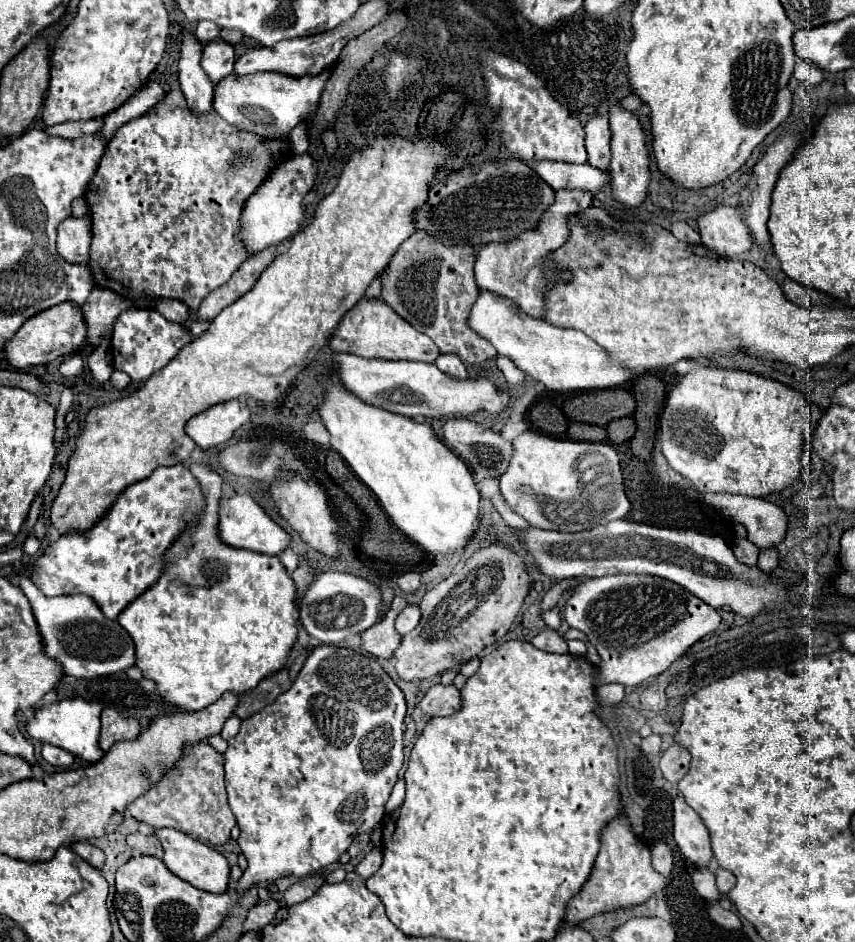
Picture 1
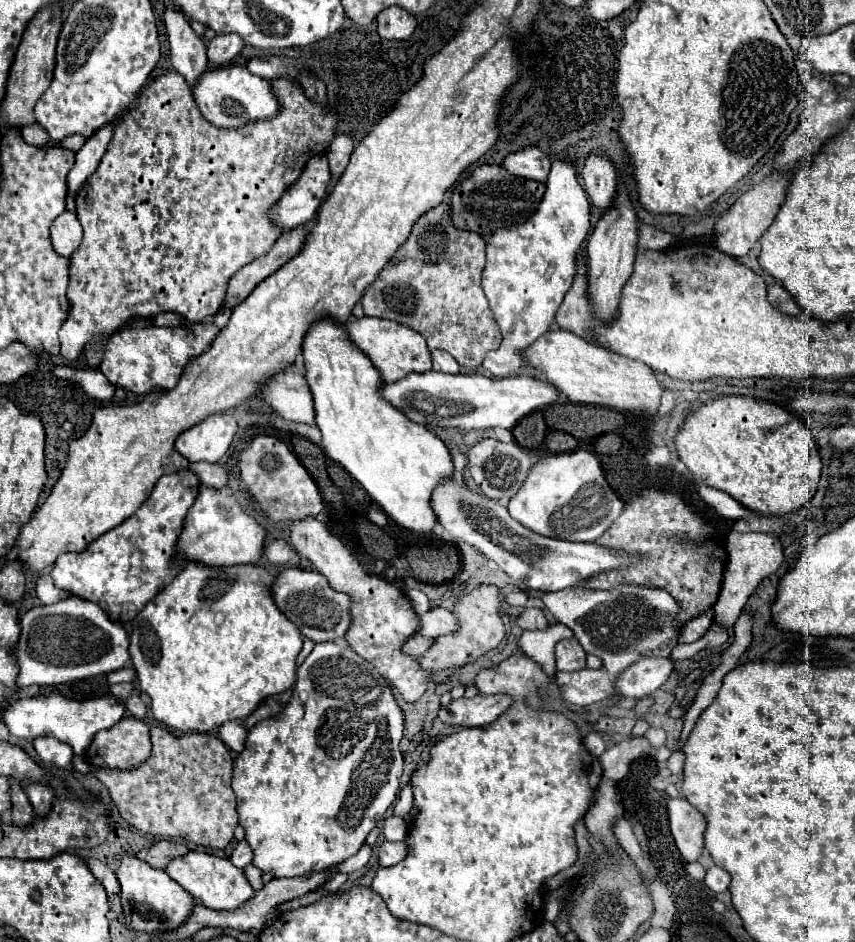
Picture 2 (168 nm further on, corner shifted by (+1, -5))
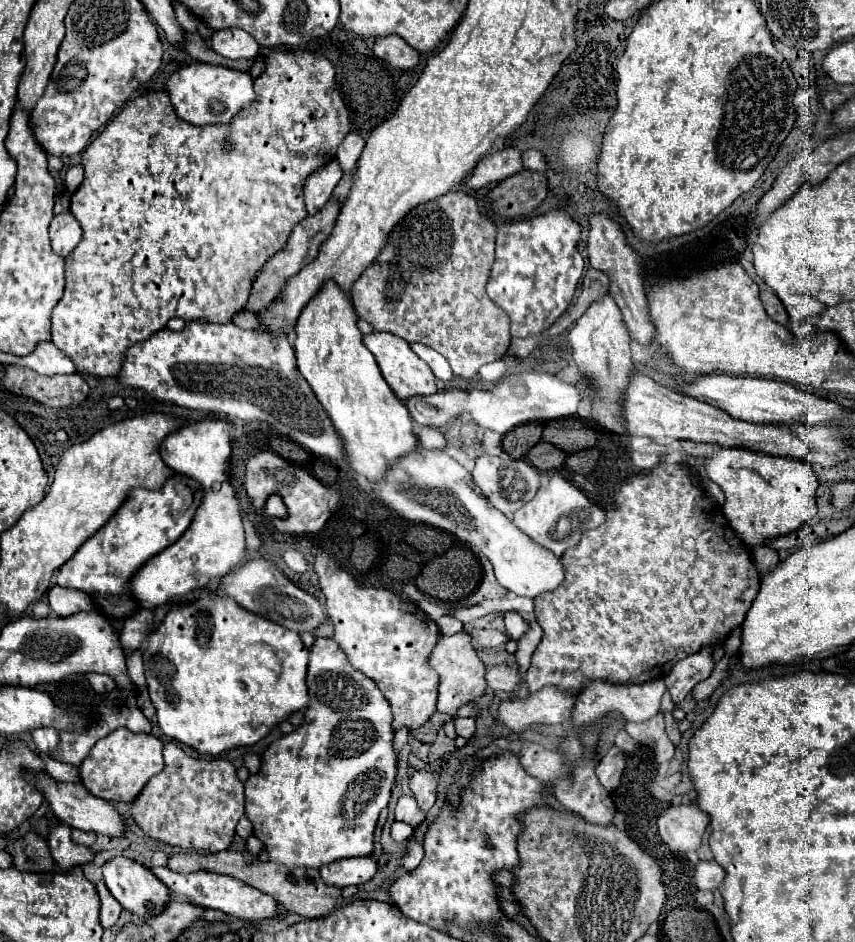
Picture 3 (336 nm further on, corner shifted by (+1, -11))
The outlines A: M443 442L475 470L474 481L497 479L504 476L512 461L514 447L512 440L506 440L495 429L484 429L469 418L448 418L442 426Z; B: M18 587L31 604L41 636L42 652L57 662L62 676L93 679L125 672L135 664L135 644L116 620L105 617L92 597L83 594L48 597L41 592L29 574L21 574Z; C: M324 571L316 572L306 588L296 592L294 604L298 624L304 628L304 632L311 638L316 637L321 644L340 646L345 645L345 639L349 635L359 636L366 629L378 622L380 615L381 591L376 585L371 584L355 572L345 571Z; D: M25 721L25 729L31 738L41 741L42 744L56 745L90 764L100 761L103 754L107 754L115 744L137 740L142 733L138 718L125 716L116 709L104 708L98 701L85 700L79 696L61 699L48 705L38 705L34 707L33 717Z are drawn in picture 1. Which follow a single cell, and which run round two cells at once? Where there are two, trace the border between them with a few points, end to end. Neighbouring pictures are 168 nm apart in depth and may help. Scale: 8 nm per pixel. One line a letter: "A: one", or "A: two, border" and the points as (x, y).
A: one
B: one
C: one
D: two, border (103, 707), (99, 718), (100, 728), (97, 744), (104, 753)

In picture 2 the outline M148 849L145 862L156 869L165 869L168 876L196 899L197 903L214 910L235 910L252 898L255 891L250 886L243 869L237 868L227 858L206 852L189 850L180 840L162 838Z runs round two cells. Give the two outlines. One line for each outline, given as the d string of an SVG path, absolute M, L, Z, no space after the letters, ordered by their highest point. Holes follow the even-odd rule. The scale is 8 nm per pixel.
M162 838L147 849L148 855L145 862L156 869L165 869L174 858L187 854L189 851L185 844L174 838Z
M189 850L187 854L176 857L168 863L165 871L172 880L189 892L197 903L202 903L214 910L235 910L255 894L243 869L234 866L227 858L212 856L206 852Z

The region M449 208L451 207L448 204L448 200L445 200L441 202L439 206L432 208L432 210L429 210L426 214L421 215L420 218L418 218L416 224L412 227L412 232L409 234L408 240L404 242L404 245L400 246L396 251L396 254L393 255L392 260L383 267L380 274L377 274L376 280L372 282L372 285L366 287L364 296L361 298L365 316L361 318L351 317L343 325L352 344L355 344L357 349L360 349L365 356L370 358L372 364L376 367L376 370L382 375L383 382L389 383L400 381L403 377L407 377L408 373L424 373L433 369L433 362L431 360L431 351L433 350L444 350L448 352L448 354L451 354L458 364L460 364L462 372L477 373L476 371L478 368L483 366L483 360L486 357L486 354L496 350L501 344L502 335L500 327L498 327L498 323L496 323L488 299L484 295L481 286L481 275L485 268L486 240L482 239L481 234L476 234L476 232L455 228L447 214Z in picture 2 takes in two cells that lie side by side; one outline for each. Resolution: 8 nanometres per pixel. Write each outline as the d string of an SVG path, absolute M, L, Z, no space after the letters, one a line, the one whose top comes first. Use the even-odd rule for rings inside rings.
M445 200L418 218L408 240L377 274L372 285L366 287L361 304L365 315L392 320L415 330L425 338L429 350L444 350L460 364L462 372L477 373L486 354L496 350L502 341L500 327L481 286L486 240L476 232L455 228L447 214L449 208L448 200Z
M365 315L351 317L343 325L352 344L370 358L376 370L382 375L383 382L400 381L408 373L424 373L433 369L431 350L422 335L392 320Z

